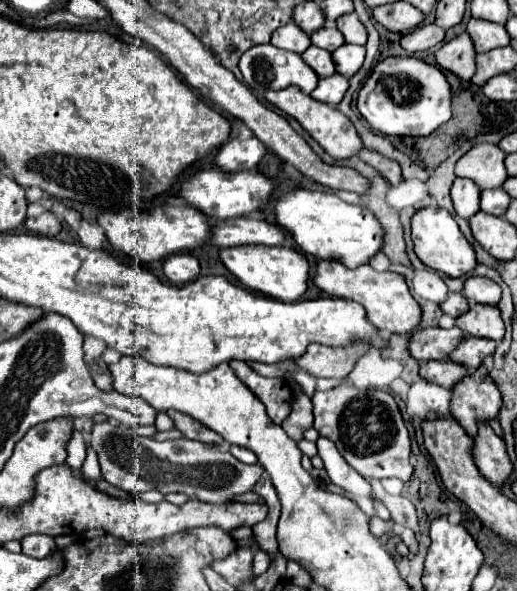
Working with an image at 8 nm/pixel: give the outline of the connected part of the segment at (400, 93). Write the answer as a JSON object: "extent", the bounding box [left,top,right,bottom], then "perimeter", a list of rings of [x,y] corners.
{"extent":[357,57,451,135],"perimeter":[[[387,57],[361,87],[357,109],[367,123],[383,135],[431,135],[451,119],[451,89],[439,67],[415,57]]]}

